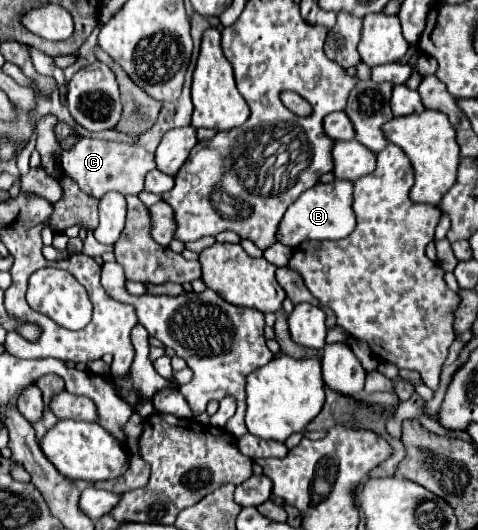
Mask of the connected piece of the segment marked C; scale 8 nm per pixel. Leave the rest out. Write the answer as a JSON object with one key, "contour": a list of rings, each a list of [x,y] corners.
{"contour":[[[81,136],[79,142],[71,150],[63,150],[61,168],[67,176],[71,176],[85,194],[101,198],[105,192],[119,192],[139,194],[143,190],[145,174],[155,168],[155,156],[141,148],[139,144],[125,144],[125,142],[109,142],[97,138]]]}

